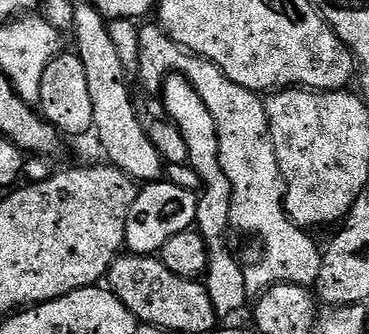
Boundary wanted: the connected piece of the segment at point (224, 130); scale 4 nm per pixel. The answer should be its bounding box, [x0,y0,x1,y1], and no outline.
[108,20,324,296]

